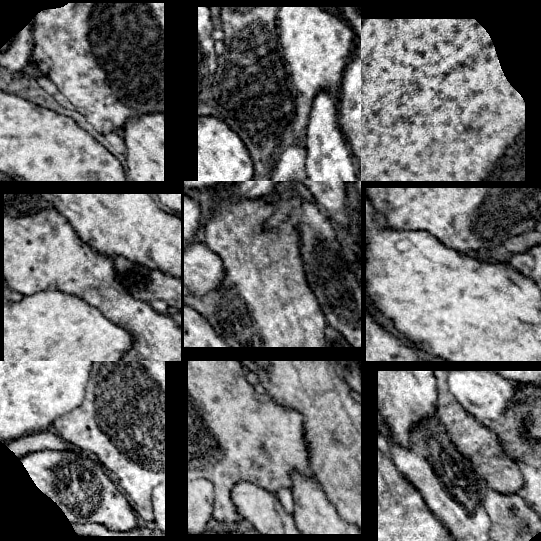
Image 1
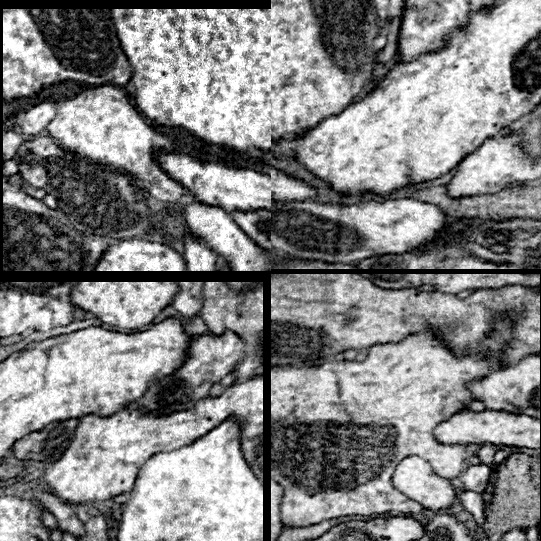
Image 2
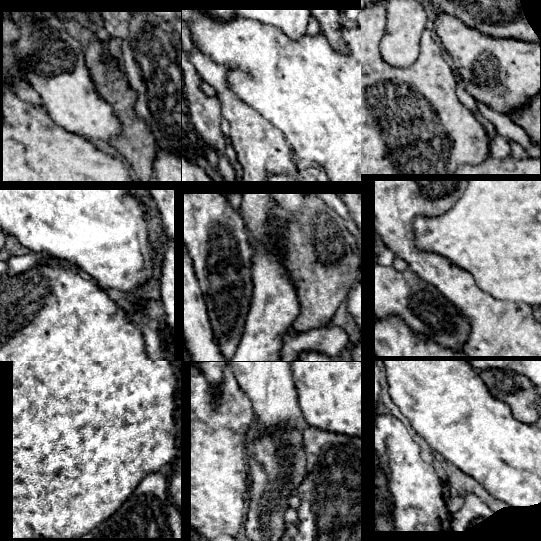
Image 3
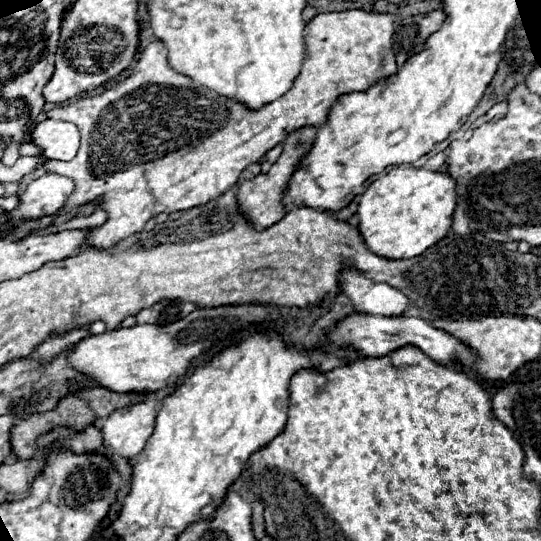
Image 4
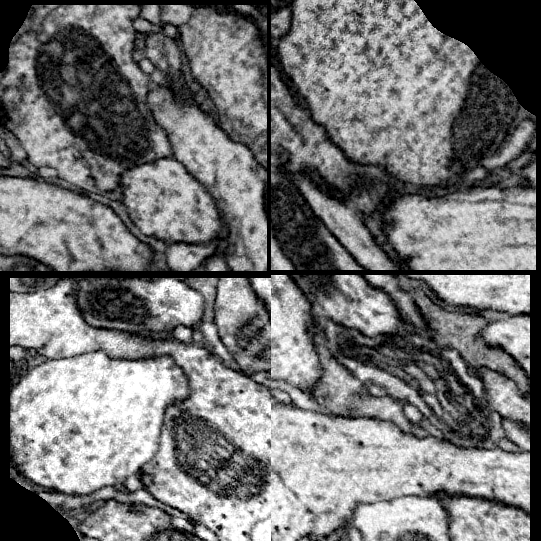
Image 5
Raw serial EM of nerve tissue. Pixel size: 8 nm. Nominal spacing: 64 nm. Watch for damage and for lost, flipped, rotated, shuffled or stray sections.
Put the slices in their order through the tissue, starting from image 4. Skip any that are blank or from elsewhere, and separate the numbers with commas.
4, 1, 2, 3, 5

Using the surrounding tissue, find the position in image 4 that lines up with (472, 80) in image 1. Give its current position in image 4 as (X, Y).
(430, 528)

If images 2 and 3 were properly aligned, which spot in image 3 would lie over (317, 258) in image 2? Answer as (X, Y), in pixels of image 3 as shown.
(246, 244)

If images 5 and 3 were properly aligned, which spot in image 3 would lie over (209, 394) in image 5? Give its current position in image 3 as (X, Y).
(402, 197)

